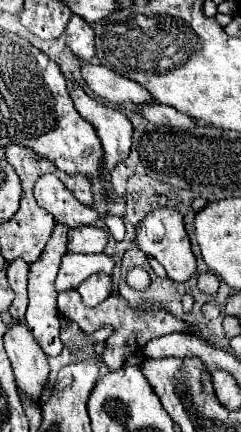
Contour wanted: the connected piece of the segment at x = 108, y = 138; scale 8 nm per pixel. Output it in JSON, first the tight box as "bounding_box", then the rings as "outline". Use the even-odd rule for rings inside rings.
{"bounding_box":[69,82,133,172],"outline":[[[73,82],[69,96],[75,104],[75,110],[95,126],[97,136],[101,138],[105,158],[103,158],[103,172],[107,168],[115,168],[117,162],[125,160],[129,156],[131,148],[131,136],[133,136],[133,124],[131,120],[119,112],[113,110],[97,100],[93,100],[85,90]]]}

